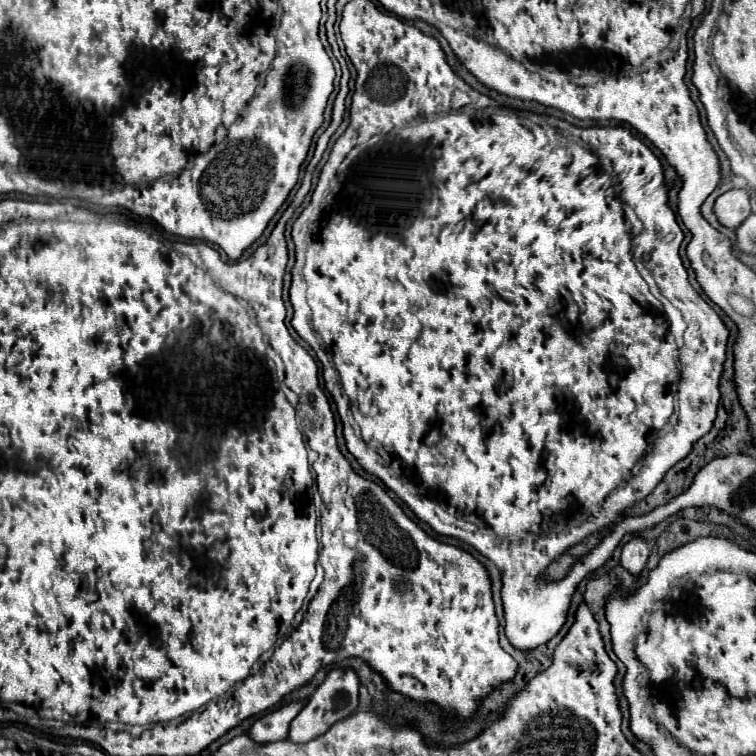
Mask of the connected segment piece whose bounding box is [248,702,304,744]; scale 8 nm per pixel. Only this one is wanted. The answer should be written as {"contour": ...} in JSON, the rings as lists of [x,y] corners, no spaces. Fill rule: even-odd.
{"contour":[[[288,704],[284,708],[278,708],[274,712],[270,712],[268,716],[264,714],[262,718],[258,718],[254,722],[254,726],[248,730],[248,736],[254,738],[258,744],[272,744],[278,740],[284,740],[288,736],[288,728],[290,722],[294,720],[294,716],[302,710],[304,704]]]}

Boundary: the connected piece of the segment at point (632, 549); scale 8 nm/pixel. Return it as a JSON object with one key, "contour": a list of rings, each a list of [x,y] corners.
{"contour":[[[634,538],[630,540],[624,550],[622,550],[622,558],[620,558],[620,564],[626,572],[630,572],[634,578],[640,576],[640,572],[644,570],[646,566],[646,560],[650,556],[650,550],[648,550],[648,544],[642,540],[642,538]]]}

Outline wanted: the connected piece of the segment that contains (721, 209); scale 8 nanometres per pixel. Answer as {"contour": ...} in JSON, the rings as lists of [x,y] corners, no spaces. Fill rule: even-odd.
{"contour":[[[728,190],[726,194],[716,198],[714,214],[720,224],[736,230],[750,216],[750,196],[746,190]]]}

